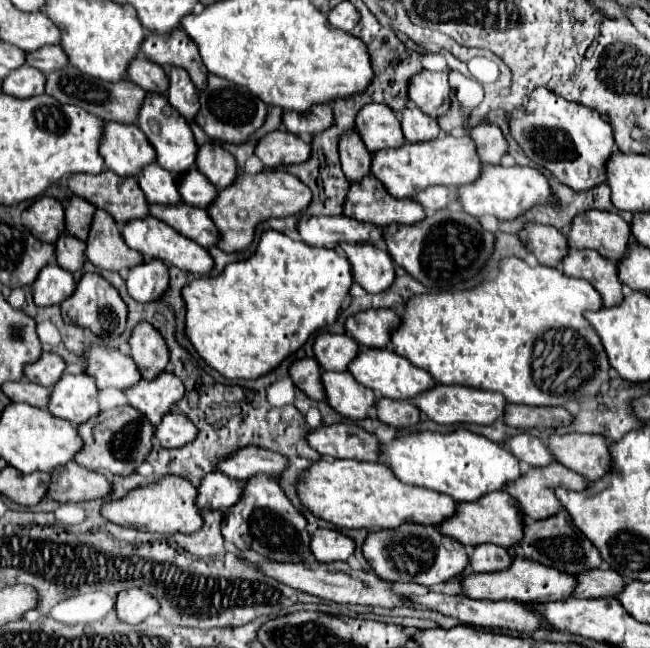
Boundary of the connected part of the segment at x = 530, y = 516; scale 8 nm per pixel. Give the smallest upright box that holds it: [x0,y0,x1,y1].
[507,462,587,520]

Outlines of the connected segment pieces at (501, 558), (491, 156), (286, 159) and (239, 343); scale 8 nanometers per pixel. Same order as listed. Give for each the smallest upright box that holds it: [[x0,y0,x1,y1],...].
[[469,546,513,572],[469,124,509,166],[255,130,311,170],[183,230,353,380]]

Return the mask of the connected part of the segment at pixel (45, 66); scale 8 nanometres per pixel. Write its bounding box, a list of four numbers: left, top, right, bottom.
[25,46,69,74]

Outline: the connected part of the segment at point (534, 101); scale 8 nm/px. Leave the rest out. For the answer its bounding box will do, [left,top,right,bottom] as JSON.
[509,88,615,190]

